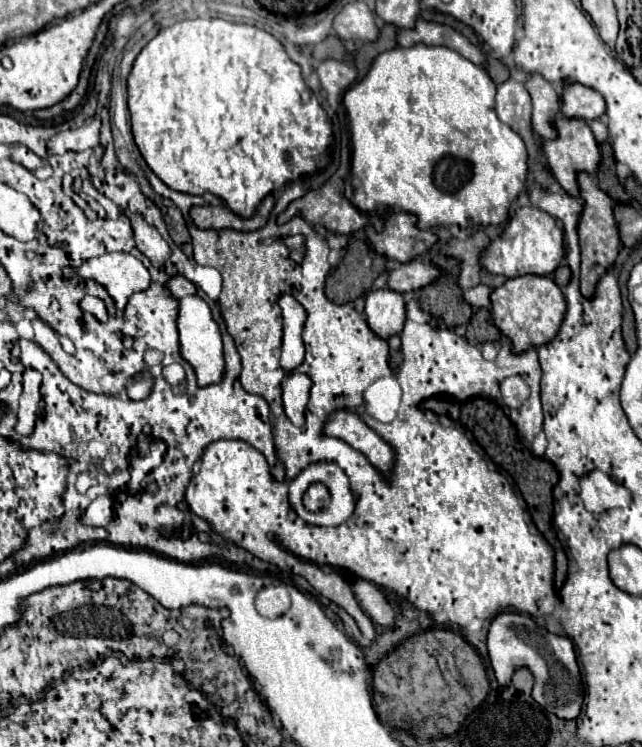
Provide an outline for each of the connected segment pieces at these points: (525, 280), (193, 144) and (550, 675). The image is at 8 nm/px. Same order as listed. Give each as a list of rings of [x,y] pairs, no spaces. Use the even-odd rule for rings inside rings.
[[[523,275],[509,279],[505,285],[497,287],[491,293],[491,303],[495,325],[511,339],[513,351],[517,353],[549,343],[557,335],[567,311],[565,295],[557,287],[557,283],[551,277],[539,275]]]
[[[205,17],[205,19],[179,21],[163,31],[159,31],[159,35],[143,47],[143,51],[139,53],[139,57],[135,59],[135,65],[131,69],[131,75],[127,81],[127,91],[129,91],[129,111],[131,111],[133,137],[135,137],[135,143],[141,151],[143,159],[151,167],[151,171],[167,187],[181,191],[181,193],[191,193],[191,195],[203,195],[205,191],[209,191],[209,193],[225,199],[225,203],[229,205],[229,209],[233,213],[237,213],[241,217],[253,217],[253,213],[257,211],[257,207],[265,195],[283,187],[285,183],[299,179],[301,175],[309,175],[309,173],[319,171],[329,161],[327,149],[333,143],[333,127],[331,127],[331,123],[327,123],[325,111],[321,109],[315,95],[311,95],[307,101],[301,99],[305,89],[307,89],[307,85],[301,77],[299,65],[295,65],[287,57],[283,45],[273,35],[269,35],[253,25],[239,25],[239,23],[231,23],[225,19]]]
[[[501,613],[493,619],[487,635],[489,661],[495,671],[495,679],[499,685],[507,687],[511,683],[511,675],[517,667],[525,665],[533,671],[535,685],[531,697],[549,713],[561,719],[575,719],[581,713],[583,703],[583,685],[581,673],[575,657],[575,649],[569,637],[559,637],[547,633],[545,627],[537,625],[525,613]]]

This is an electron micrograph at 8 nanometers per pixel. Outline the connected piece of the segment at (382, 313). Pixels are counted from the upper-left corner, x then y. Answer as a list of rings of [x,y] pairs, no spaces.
[[[379,289],[367,295],[365,319],[369,327],[383,339],[399,335],[405,323],[405,299],[391,289]]]

